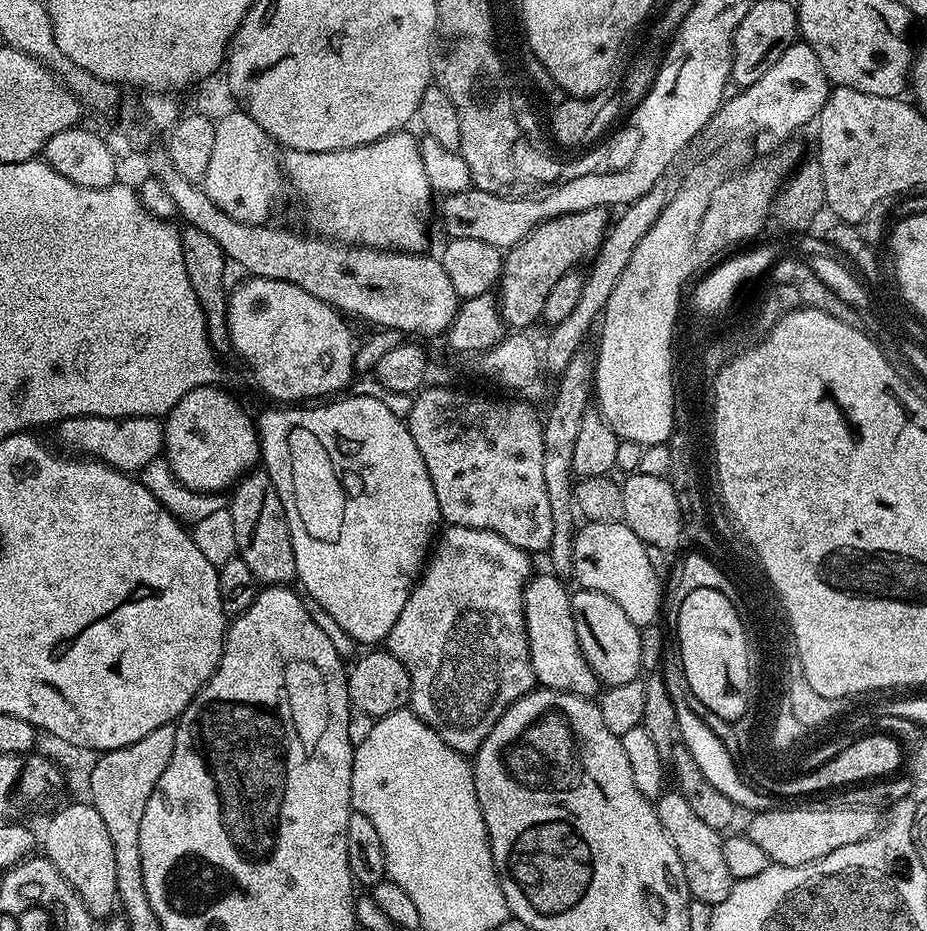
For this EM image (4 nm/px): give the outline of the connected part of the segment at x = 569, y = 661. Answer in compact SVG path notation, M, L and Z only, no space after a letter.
M555 574L548 576L533 575L524 588L523 610L526 622L528 645L530 646L531 668L536 675L536 683L542 688L553 688L579 696L595 697L601 691L600 680L586 662L582 646L578 646L578 630L574 630L572 617L572 598L569 589L564 589L561 577Z

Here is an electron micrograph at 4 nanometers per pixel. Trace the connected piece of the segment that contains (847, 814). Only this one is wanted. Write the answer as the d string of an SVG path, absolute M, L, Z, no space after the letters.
M769 807L767 812L756 812L753 820L746 828L746 835L750 842L754 842L768 855L771 863L781 864L782 866L802 866L830 854L847 844L860 842L866 837L871 836L877 828L881 827L882 816L874 808L776 808Z

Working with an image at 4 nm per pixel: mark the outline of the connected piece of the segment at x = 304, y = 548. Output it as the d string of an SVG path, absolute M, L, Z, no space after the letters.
M348 396L333 399L325 408L316 408L320 406L272 406L276 408L268 408L261 414L260 420L255 421L256 431L260 434L260 455L262 457L263 471L268 473L270 479L274 482L274 490L278 490L278 498L282 498L282 506L286 510L286 518L290 526L290 538L294 546L294 566L296 567L296 580L299 587L306 593L307 599L314 603L318 603L338 622L338 625L355 641L357 645L368 644L364 646L376 646L379 642L387 641L390 630L394 630L394 622L398 622L398 614L402 614L402 606L406 606L406 598L410 598L412 588L416 585L416 581L422 575L422 569L425 567L426 561L430 555L430 549L433 547L434 541L437 539L438 533L442 528L440 511L438 510L438 498L434 494L434 482L430 482L430 474L426 470L426 462L422 462L422 454L418 454L418 446L414 446L414 438L410 434L407 423L401 417L390 414L390 410L386 410L383 399L377 396Z

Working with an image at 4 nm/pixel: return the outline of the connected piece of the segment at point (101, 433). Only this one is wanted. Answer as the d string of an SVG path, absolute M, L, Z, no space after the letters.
M75 416L60 421L55 432L61 449L90 460L99 460L110 468L129 474L136 474L139 468L146 467L164 450L164 425L155 416L124 416L120 420L105 416Z

